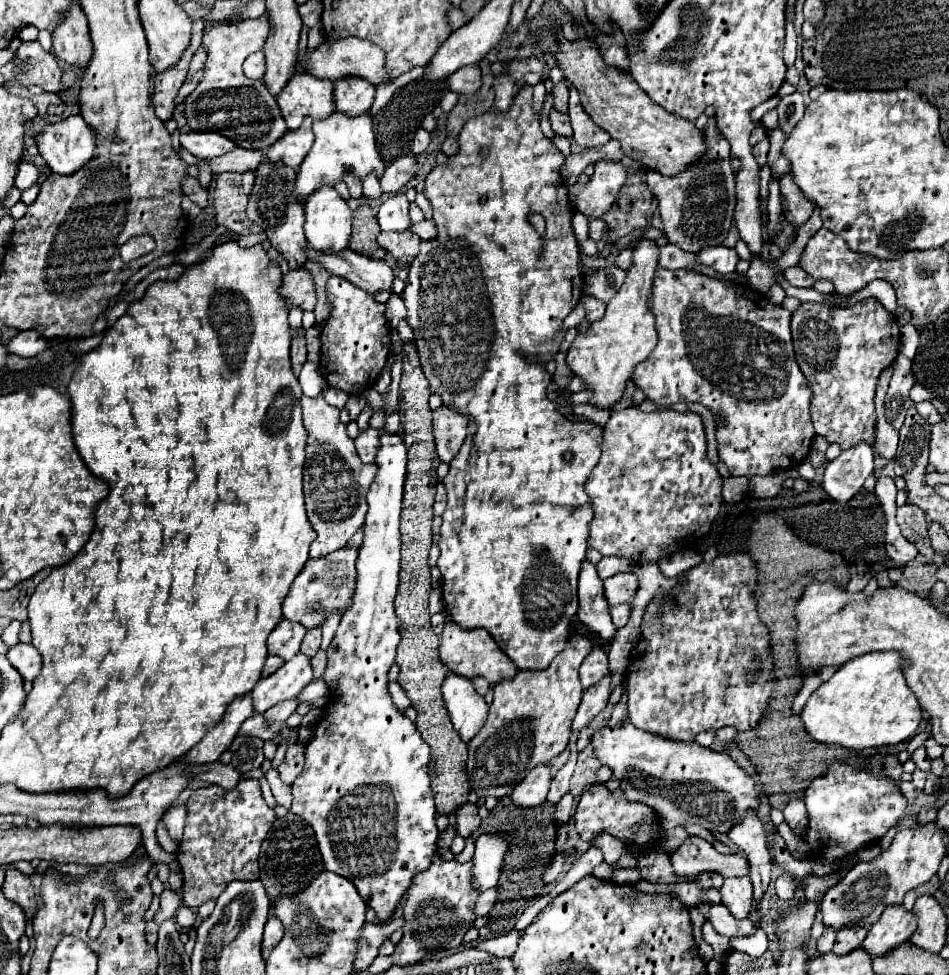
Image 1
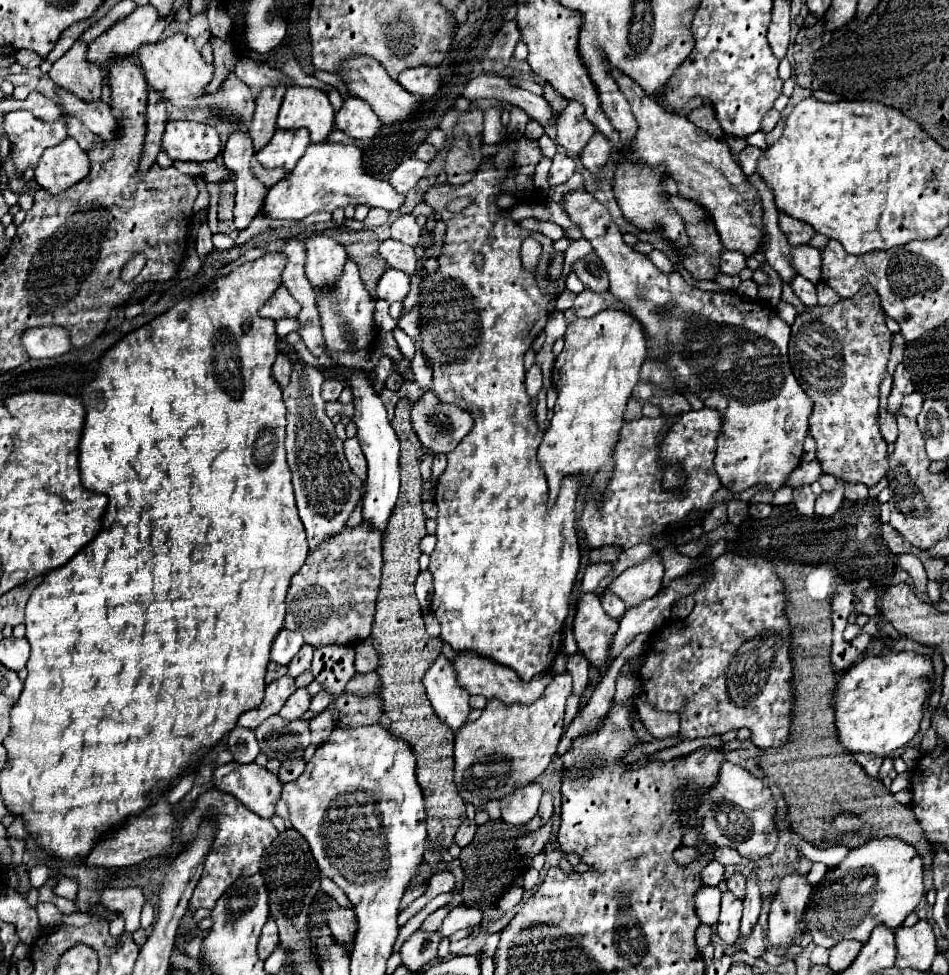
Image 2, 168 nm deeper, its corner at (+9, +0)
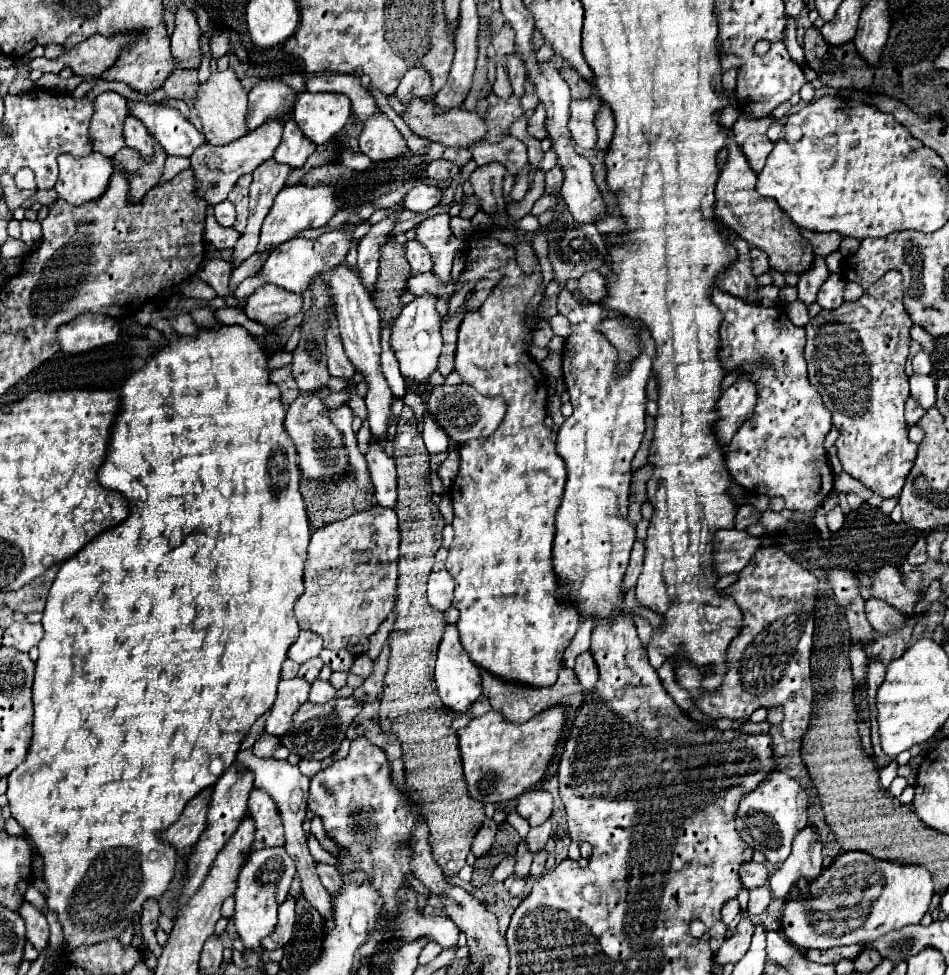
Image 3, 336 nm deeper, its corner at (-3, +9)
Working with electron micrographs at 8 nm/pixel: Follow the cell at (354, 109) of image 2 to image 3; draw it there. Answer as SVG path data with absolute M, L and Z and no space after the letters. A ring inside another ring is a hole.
M378 111L362 121L358 145L360 151L366 153L372 161L402 157L406 151L406 141L384 111Z

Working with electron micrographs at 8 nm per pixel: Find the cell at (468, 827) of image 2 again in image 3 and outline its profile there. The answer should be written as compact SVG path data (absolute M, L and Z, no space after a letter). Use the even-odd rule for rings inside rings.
M486 817L486 819L484 819L484 825L478 829L478 835L472 839L472 853L474 853L476 857L484 855L484 853L492 847L496 829L498 829L498 825L496 825L492 819Z

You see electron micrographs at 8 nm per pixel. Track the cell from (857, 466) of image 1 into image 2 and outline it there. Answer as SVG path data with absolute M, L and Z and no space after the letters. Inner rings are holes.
M838 480L834 492L822 492L822 496L816 498L816 516L830 518L842 504L842 500L844 500L844 480Z

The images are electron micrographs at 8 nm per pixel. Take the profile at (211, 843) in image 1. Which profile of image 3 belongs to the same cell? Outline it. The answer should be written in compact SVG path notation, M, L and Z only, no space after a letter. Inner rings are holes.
M252 789L248 799L248 809L250 809L250 817L256 823L250 853L266 847L284 847L284 827L276 811L276 805L268 797L268 793L262 793L260 789Z

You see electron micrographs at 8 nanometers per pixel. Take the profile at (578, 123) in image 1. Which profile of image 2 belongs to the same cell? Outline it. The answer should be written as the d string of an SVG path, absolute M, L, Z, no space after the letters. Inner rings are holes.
M570 102L556 118L556 142L568 156L578 156L594 132L596 128L584 118L580 102Z

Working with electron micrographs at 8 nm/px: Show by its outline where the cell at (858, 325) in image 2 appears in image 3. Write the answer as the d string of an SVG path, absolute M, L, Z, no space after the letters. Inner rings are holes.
M888 271L858 301L842 303L838 309L822 309L810 319L806 329L806 363L812 387L824 399L832 413L832 425L840 431L836 439L842 469L882 497L896 497L902 491L904 477L916 459L916 443L908 441L904 421L904 401L908 397L908 377L904 363L908 357L912 319L902 305L902 275Z

